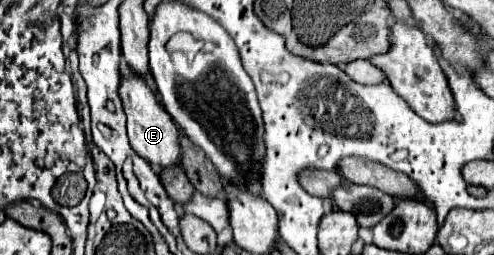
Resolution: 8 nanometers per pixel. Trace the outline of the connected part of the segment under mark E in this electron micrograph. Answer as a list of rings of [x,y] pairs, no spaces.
[[[131,75],[131,77],[123,77],[121,79],[121,87],[119,87],[119,95],[123,101],[123,109],[127,115],[127,133],[129,133],[129,143],[135,149],[137,155],[141,155],[145,161],[149,161],[151,165],[155,165],[157,169],[169,169],[169,167],[177,167],[181,165],[181,131],[177,129],[177,125],[173,123],[173,119],[169,117],[169,113],[159,105],[159,101],[155,99],[151,87],[145,83],[145,79]]]

